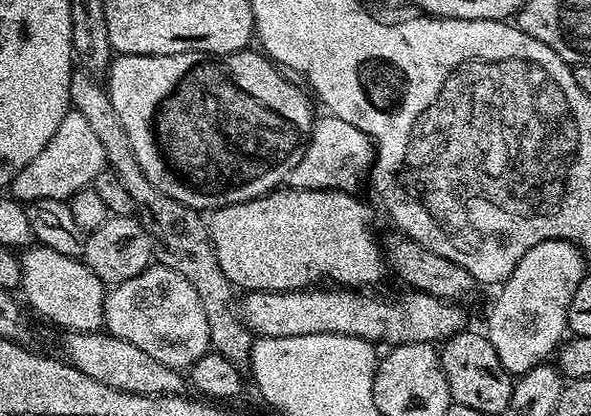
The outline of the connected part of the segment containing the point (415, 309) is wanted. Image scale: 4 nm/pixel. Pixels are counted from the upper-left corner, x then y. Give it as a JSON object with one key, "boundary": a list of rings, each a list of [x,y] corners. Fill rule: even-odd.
{"boundary":[[[306,289],[303,291],[246,291],[239,299],[242,323],[260,337],[295,337],[311,333],[335,333],[367,339],[374,345],[444,341],[466,326],[456,302],[406,290],[406,295],[380,299],[357,289]],[[329,290],[329,291],[321,291]],[[242,298],[242,299],[241,299]]]}

